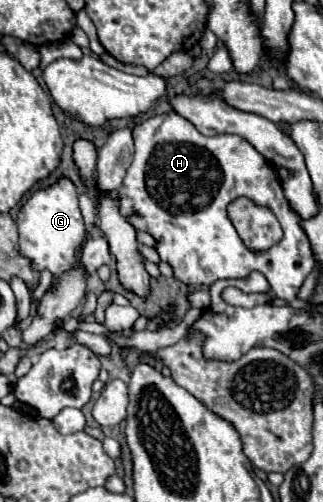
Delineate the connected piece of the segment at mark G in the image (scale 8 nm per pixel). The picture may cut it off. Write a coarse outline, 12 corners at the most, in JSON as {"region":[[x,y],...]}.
{"region":[[77,186],[35,190],[17,214],[39,272],[71,268],[85,242]]}

